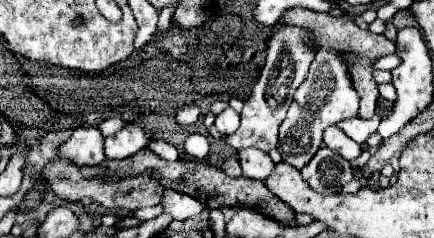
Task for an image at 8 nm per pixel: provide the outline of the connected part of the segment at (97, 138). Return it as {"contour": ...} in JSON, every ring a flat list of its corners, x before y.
{"contour":[[96,126,76,128,56,154,56,160,68,160,78,166,96,166,104,158,104,136]]}

